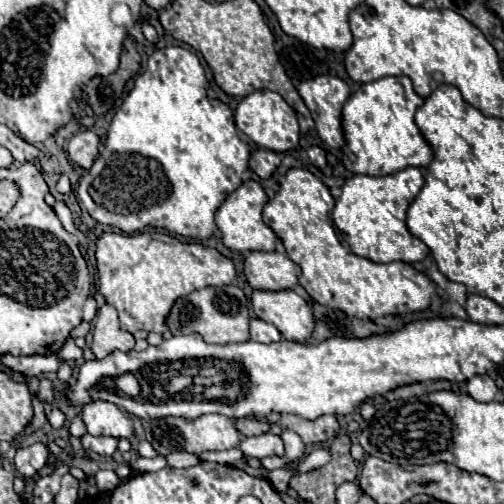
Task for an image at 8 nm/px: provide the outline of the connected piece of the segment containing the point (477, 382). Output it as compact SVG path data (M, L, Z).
M474 376L472 380L468 380L466 390L476 402L492 402L498 392L498 388L490 376Z

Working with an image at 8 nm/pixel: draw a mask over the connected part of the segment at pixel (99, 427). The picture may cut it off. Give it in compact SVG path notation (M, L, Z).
M106 400L88 402L82 408L82 420L86 424L86 432L92 436L130 438L134 434L130 418L124 416L116 404Z

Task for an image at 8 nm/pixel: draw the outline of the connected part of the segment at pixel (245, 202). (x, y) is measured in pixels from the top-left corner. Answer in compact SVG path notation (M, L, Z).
M254 180L244 182L234 192L226 196L222 206L216 212L216 226L222 232L222 242L230 250L246 252L246 250L276 250L278 238L276 234L262 222L262 206L266 204L268 196L264 194L262 186Z

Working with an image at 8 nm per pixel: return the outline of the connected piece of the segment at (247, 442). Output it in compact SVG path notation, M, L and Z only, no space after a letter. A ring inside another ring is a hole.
M262 434L262 436L252 436L252 438L244 438L240 444L240 450L246 456L252 458L266 458L266 456L282 456L284 454L284 442L280 436L276 434Z

